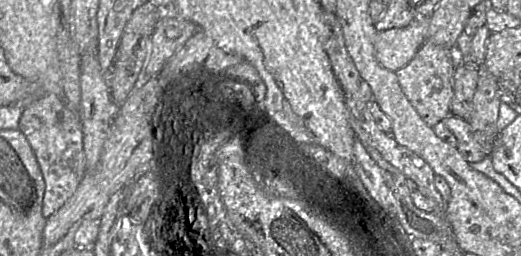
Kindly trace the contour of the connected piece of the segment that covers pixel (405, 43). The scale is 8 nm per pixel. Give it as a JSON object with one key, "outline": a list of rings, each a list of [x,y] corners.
{"outline":[[[416,16],[406,27],[378,32],[374,43],[378,62],[394,72],[406,66],[427,41],[429,20]]]}

